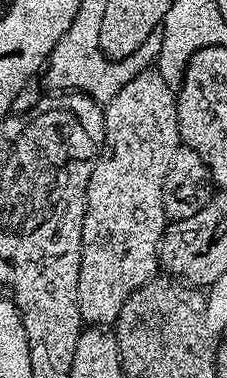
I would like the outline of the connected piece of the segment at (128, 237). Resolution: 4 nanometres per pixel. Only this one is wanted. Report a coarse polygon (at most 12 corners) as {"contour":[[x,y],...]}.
{"contour":[[142,71],[105,104],[82,215],[78,317],[151,282],[175,92]]}

